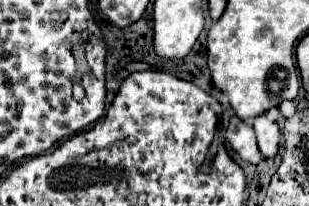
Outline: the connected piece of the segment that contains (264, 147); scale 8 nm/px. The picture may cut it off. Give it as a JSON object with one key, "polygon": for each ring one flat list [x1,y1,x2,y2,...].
{"polygon":[[261,115,253,119,253,129,255,129,257,145,263,159,275,159,275,155,279,153,279,141,281,141,277,123,271,123,265,115]]}

